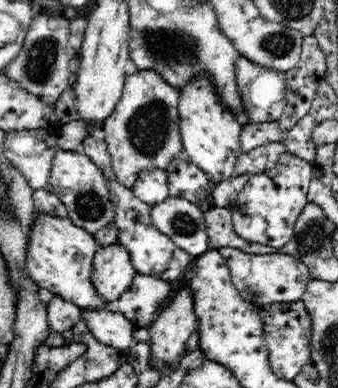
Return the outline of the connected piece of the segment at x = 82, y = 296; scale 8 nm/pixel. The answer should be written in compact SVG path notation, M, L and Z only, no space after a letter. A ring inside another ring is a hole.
M38 214L31 226L25 268L29 276L43 290L71 301L83 310L101 310L107 303L95 292L92 276L92 260L99 249L94 235L73 224L69 217Z

